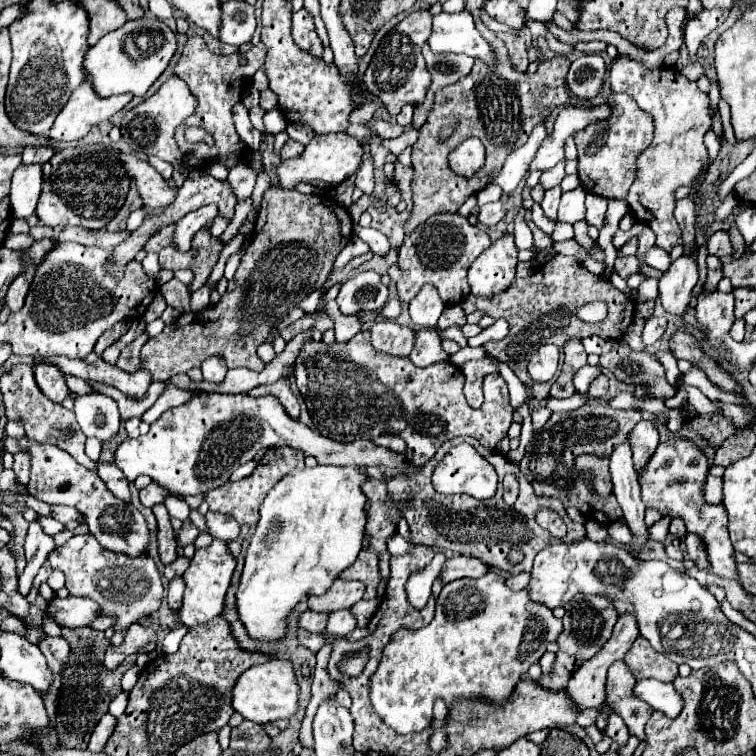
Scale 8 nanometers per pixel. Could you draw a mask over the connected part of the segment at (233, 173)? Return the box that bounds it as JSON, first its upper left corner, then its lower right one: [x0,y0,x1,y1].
[228,164,256,202]

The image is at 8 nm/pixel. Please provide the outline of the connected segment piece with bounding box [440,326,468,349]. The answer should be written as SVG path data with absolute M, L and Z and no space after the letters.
M452 326L446 330L443 330L440 333L440 337L442 340L444 339L451 339L458 343L459 347L465 348L468 346L467 338L464 337L460 328L457 326Z

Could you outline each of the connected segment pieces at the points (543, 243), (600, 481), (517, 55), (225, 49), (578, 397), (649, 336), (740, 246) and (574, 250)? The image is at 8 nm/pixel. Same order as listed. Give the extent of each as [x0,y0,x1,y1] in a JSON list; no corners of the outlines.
[[525,211,553,250],[576,456,612,494],[498,32,528,72],[204,32,238,54],[545,392,586,412],[642,316,666,348],[728,226,744,258],[554,240,584,262]]

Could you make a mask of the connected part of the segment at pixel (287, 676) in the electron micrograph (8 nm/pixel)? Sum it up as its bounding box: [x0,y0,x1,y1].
[232,660,298,724]

